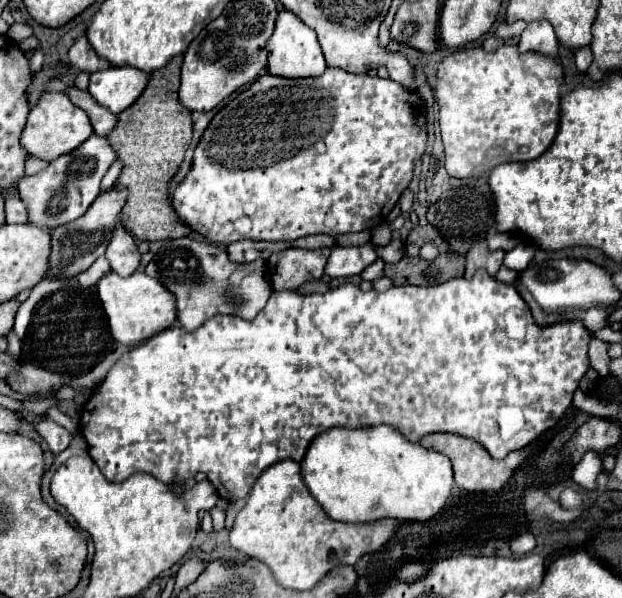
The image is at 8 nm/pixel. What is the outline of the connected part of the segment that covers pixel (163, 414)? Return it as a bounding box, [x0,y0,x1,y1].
[81,270,589,500]

